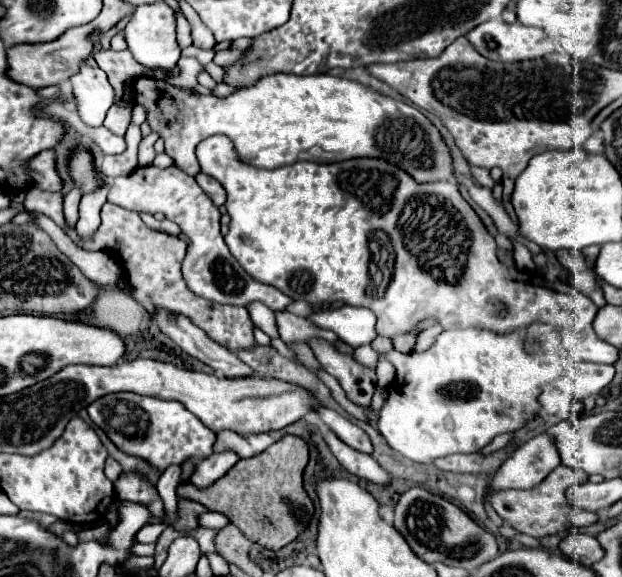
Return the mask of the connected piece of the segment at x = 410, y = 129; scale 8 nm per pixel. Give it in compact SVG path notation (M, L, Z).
M278 73L270 77L262 77L256 85L248 89L238 89L228 97L214 97L214 95L196 95L192 89L178 89L178 87L156 87L158 93L148 93L148 87L140 81L134 85L134 101L144 105L146 119L154 131L160 133L166 141L166 153L174 159L174 165L186 171L188 175L200 173L200 165L196 161L194 149L196 145L216 133L228 135L240 155L242 161L262 167L262 169L276 169L284 165L292 165L296 161L314 161L314 163L338 163L352 157L378 157L382 161L390 161L400 169L406 169L410 177L418 183L430 181L454 181L452 169L452 155L448 145L444 143L440 131L428 121L424 113L420 113L414 105L404 101L392 99L388 95L378 93L372 87L366 87L358 81L350 81L344 77L334 75L288 75Z

